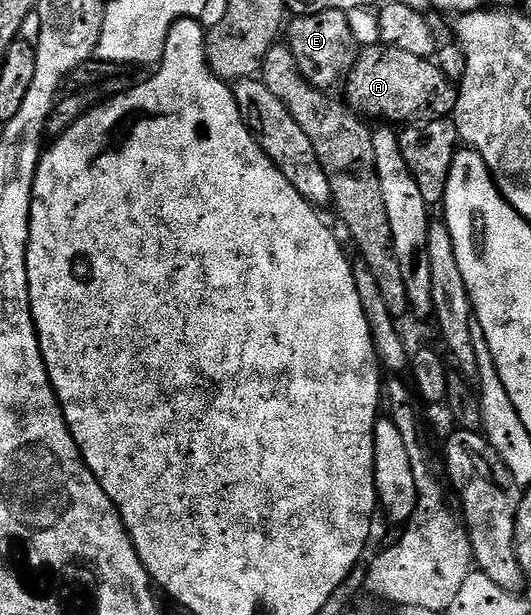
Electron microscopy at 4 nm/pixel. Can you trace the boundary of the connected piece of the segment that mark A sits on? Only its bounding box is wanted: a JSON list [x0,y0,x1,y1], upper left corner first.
[347,43,458,123]

